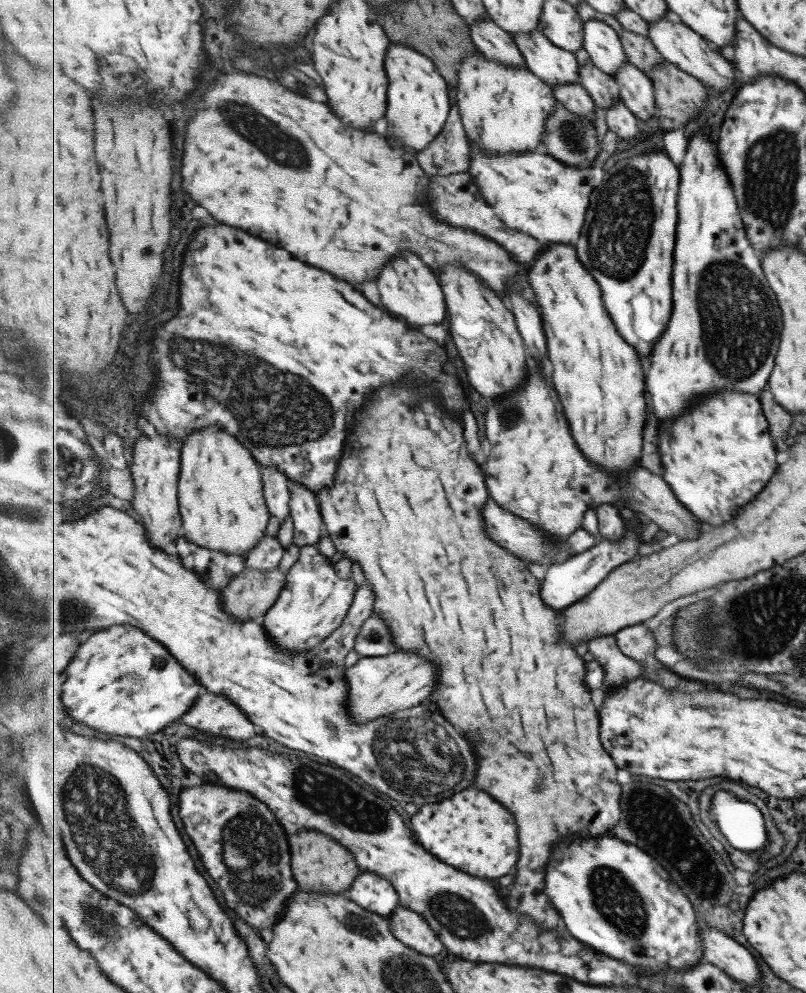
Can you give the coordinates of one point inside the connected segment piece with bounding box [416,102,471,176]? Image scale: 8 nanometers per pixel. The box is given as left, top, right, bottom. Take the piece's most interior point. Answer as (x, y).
(449, 153)

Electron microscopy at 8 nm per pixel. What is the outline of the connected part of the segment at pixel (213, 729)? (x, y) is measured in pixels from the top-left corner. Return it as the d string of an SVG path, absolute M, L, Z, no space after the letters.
M204 690L198 702L183 715L189 727L213 737L226 737L236 742L249 741L260 731L239 705L219 694Z

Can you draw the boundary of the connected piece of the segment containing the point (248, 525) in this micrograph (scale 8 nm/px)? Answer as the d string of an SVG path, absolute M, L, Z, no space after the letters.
M205 427L187 435L182 445L182 474L178 486L185 538L199 547L225 553L247 556L255 550L263 540L271 515L266 503L262 468L251 449L221 427Z

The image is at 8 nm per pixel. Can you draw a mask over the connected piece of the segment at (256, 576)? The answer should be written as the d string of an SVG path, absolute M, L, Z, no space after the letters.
M279 568L271 571L245 569L222 591L227 613L239 620L265 616L286 586L287 573Z

